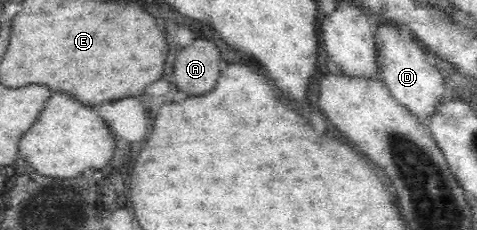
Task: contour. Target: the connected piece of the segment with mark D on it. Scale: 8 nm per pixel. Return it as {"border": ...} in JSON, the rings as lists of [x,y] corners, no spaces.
{"border":[[[375,25],[376,45],[379,61],[383,68],[383,84],[391,96],[405,111],[413,115],[417,122],[431,126],[433,118],[440,111],[440,106],[449,101],[447,78],[437,68],[431,67],[425,60],[423,46],[413,41],[408,31],[399,25]]]}

